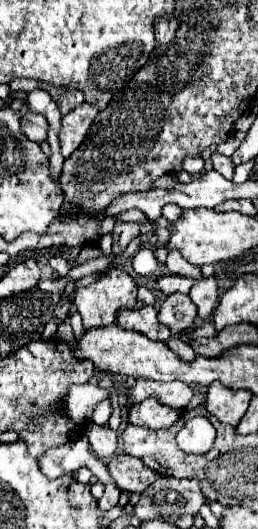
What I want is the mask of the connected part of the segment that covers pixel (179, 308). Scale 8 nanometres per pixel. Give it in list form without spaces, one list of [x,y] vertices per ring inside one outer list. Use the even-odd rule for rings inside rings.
[[[187,294],[167,296],[167,300],[159,310],[159,322],[171,330],[171,338],[167,340],[167,346],[175,350],[175,354],[181,354],[185,360],[195,358],[195,352],[191,346],[187,346],[181,340],[181,334],[195,324],[195,318],[197,318],[197,306]]]

